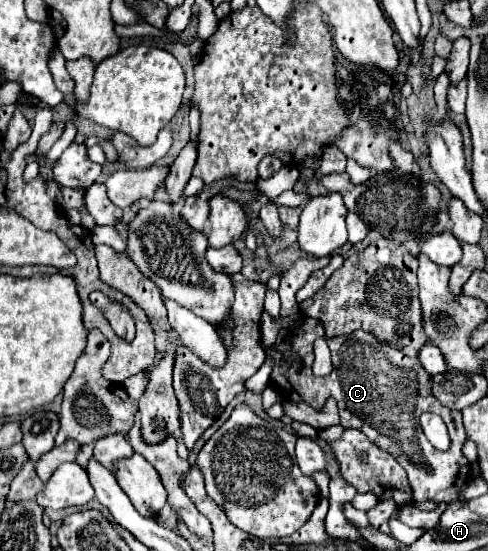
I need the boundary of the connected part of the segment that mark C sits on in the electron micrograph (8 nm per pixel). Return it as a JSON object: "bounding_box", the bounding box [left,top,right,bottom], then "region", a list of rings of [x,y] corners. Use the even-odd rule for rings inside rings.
{"bounding_box":[265,321,470,503],"region":[[[317,321],[315,327],[297,325],[289,333],[289,343],[293,351],[299,355],[299,363],[285,363],[281,351],[269,347],[265,355],[275,361],[281,373],[287,377],[291,389],[299,395],[301,401],[311,405],[313,409],[321,411],[329,397],[337,401],[339,409],[339,425],[359,429],[365,433],[377,447],[389,451],[407,471],[407,477],[417,503],[421,501],[435,501],[435,503],[451,503],[459,497],[459,481],[468,481],[470,473],[469,461],[465,461],[461,453],[461,445],[467,439],[463,431],[463,423],[457,409],[449,409],[441,405],[431,391],[431,375],[421,367],[417,357],[407,357],[403,351],[391,347],[389,343],[377,341],[371,333],[357,329],[349,335],[339,335],[327,339],[331,349],[333,371],[325,377],[315,377],[311,373],[313,365],[313,341],[323,337],[323,325]],[[431,411],[439,413],[445,419],[447,431],[451,439],[447,451],[437,451],[423,435],[419,425],[419,415]]]}

